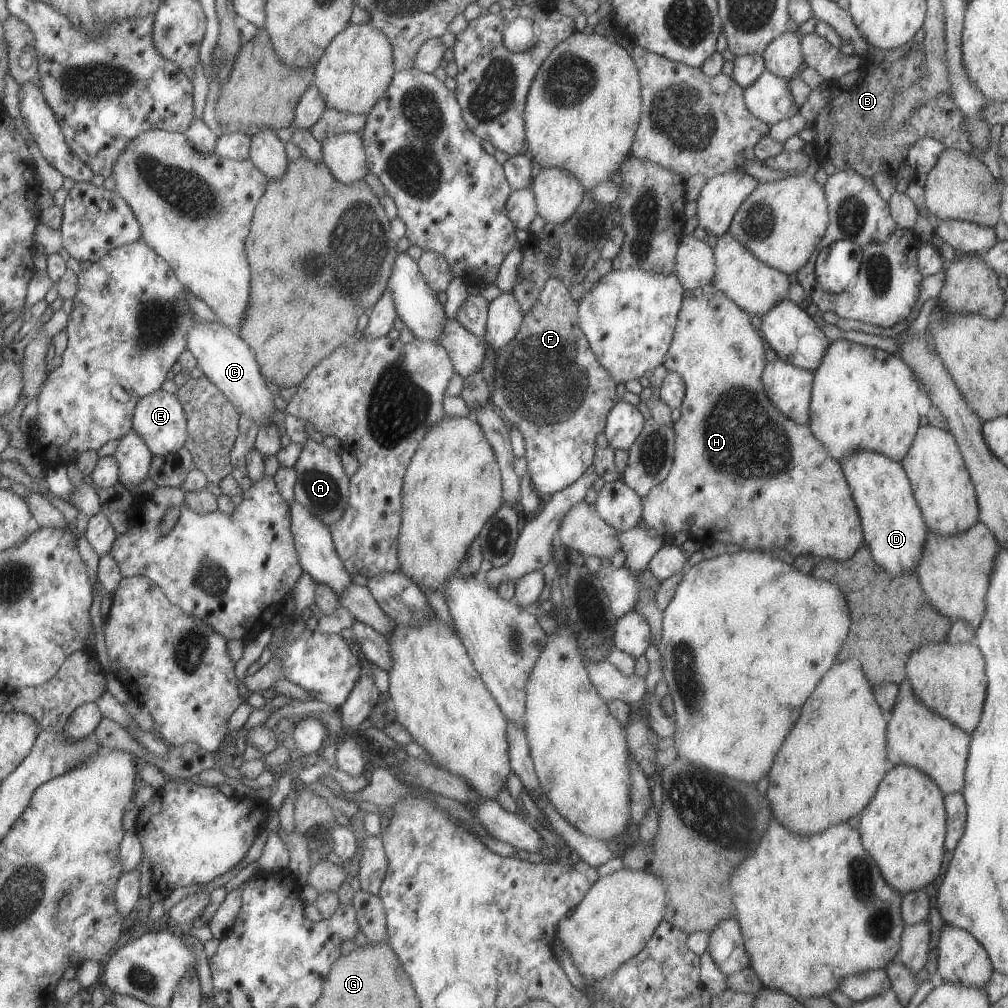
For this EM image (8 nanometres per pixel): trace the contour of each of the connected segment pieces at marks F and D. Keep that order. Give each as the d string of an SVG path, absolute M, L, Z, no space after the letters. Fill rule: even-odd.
M555 278L548 279L543 284L540 296L538 297L536 304L532 307L532 310L522 316L523 323L518 334L513 340L507 342L507 345L501 351L497 352L494 390L490 395L489 402L491 402L509 426L515 426L519 430L519 433L521 433L525 447L524 458L527 462L527 470L531 479L530 486L536 494L553 495L554 493L560 492L563 488L566 488L575 482L577 478L580 478L589 466L592 466L596 448L595 438L598 433L601 433L604 430L609 410L620 401L620 398L618 398L615 393L616 383L598 364L596 357L589 349L583 332L581 332L577 325L577 310L578 302L570 296L569 290L559 280L556 280Z
M857 450L839 460L841 472L857 510L864 544L869 555L880 568L885 568L891 575L911 572L917 568L921 558L927 526L913 498L909 480L900 462L889 460L887 456Z

